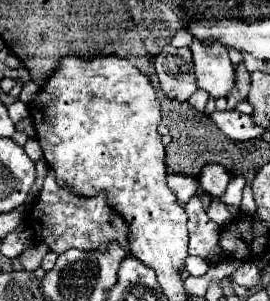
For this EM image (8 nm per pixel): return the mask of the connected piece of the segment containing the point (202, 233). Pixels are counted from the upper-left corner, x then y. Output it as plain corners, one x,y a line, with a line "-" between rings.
192,196
190,202
184,206
188,212
188,232
190,232
190,244
188,244
188,256
200,256
210,264
220,262
220,226
212,222
202,208
202,202
198,196

